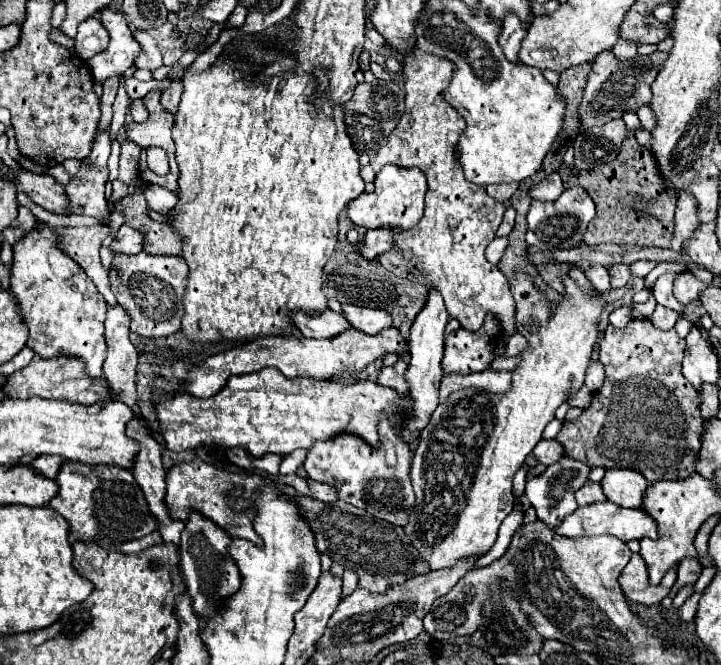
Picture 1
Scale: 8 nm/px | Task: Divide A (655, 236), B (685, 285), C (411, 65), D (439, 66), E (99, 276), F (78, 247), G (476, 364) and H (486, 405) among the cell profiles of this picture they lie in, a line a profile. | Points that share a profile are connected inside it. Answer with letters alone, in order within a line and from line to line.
A
B
C D
E F
G
H

